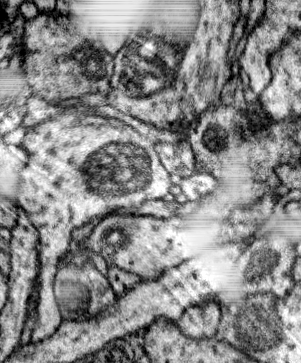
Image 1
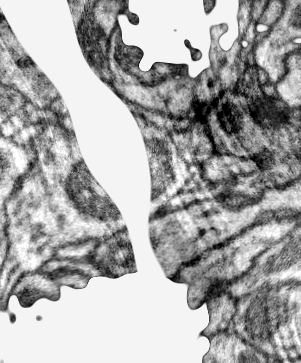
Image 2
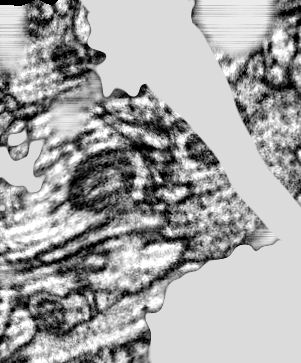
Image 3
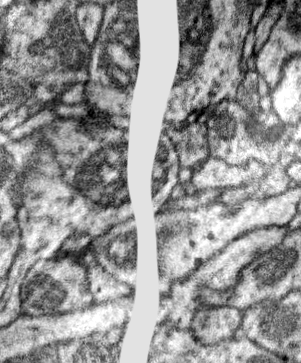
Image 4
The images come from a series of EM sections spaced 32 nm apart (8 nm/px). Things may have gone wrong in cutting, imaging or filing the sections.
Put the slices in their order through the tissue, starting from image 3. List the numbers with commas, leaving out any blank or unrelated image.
3, 1, 2, 4

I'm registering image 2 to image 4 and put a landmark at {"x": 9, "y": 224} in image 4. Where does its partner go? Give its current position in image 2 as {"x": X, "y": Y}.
{"x": 0, "y": 232}

